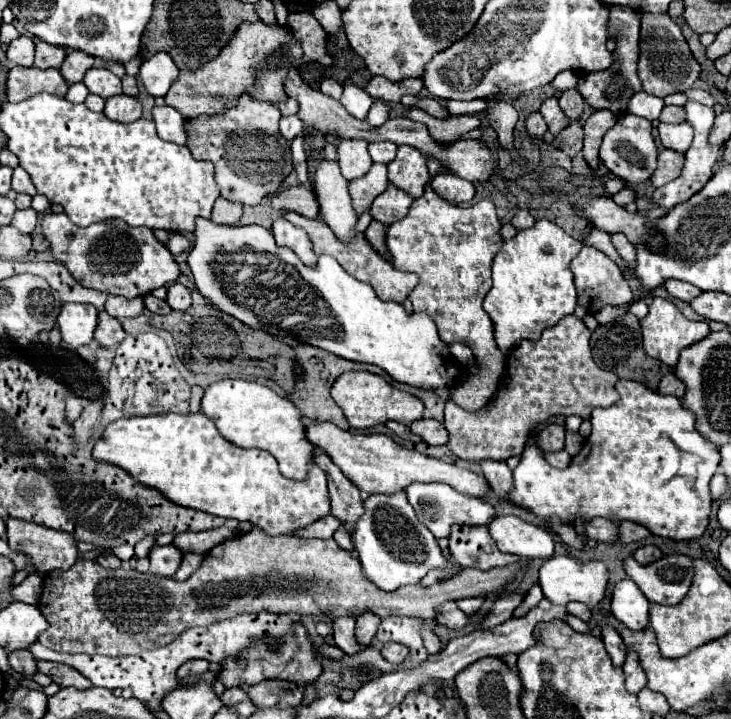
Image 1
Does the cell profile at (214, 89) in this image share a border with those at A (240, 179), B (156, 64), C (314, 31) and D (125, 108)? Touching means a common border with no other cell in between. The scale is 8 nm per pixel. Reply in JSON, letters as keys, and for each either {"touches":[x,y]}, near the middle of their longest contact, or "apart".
{"A":{"touches":[233,105]},"B":{"touches":[172,84]},"C":{"touches":[299,43]},"D":"apart"}

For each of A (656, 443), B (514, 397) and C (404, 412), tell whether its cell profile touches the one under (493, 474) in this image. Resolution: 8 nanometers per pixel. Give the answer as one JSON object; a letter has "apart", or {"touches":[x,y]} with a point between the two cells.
{"A":{"touches":[512,485]},"B":{"touches":[492,460]},"C":"apart"}

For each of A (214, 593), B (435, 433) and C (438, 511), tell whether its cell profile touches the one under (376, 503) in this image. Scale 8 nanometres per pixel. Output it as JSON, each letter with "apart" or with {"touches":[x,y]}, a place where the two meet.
{"A":{"touches":[376,584]},"B":"apart","C":{"touches":[418,517]}}

